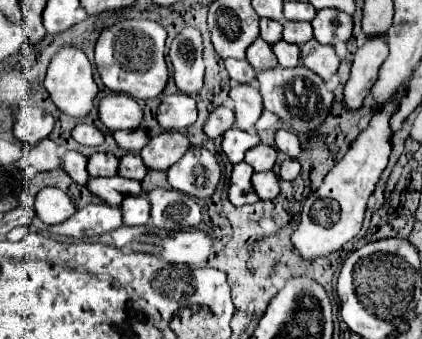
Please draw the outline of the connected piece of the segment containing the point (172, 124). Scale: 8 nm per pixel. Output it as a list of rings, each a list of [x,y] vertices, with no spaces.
[[[187,94],[165,96],[157,108],[157,122],[163,130],[181,130],[197,120],[197,102]]]

